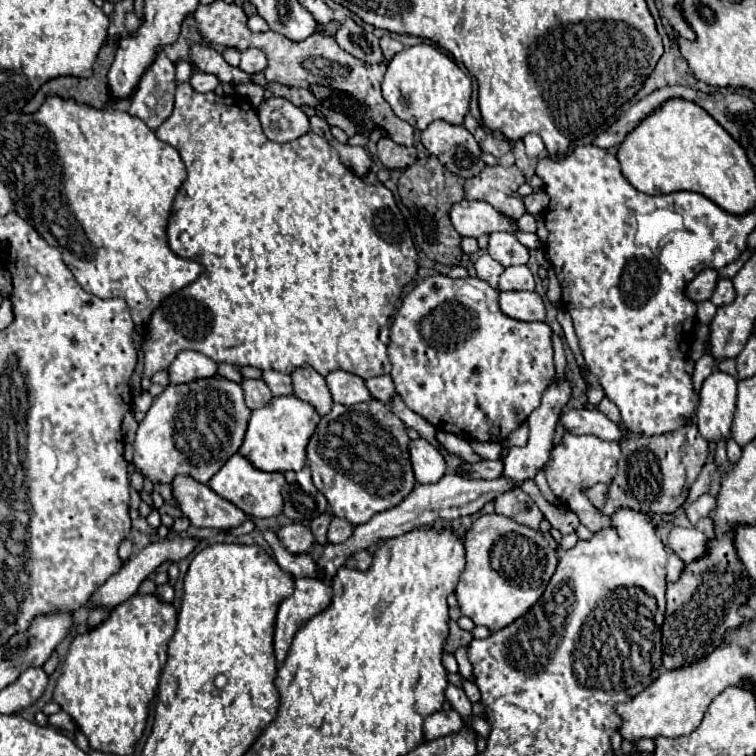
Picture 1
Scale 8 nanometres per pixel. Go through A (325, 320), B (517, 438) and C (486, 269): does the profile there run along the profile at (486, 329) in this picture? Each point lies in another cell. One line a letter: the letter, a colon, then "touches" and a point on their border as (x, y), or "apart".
A: touches (389, 359)
B: touches (513, 431)
C: touches (486, 281)

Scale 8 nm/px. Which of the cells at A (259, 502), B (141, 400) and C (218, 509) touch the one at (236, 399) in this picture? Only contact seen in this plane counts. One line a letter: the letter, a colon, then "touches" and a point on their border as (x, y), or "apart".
A: touches (221, 466)
B: touches (150, 406)
C: touches (190, 477)

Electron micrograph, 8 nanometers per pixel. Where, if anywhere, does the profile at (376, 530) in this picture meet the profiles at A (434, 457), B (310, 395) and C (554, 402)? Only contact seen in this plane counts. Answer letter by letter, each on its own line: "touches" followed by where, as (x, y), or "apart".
A: touches (433, 482)
B: apart
C: touches (509, 480)

